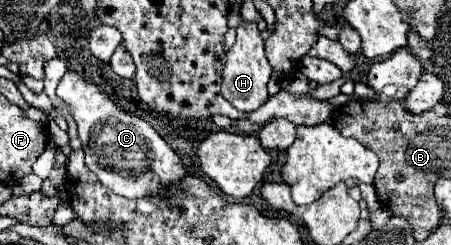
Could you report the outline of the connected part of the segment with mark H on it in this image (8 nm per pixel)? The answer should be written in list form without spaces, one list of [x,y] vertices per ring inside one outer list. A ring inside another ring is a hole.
[[[241,22],[237,26],[237,40],[227,50],[227,60],[223,66],[223,80],[221,80],[221,94],[241,112],[257,110],[267,98],[267,82],[271,76],[271,66],[265,56],[265,42],[255,22]]]

